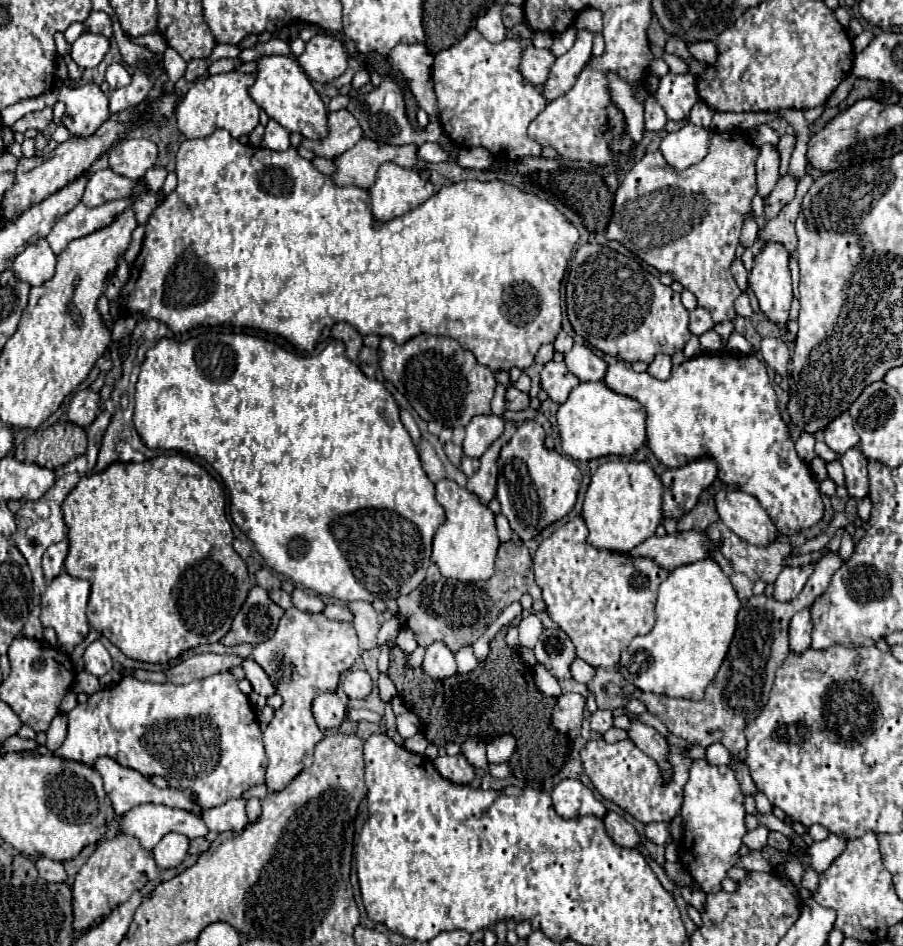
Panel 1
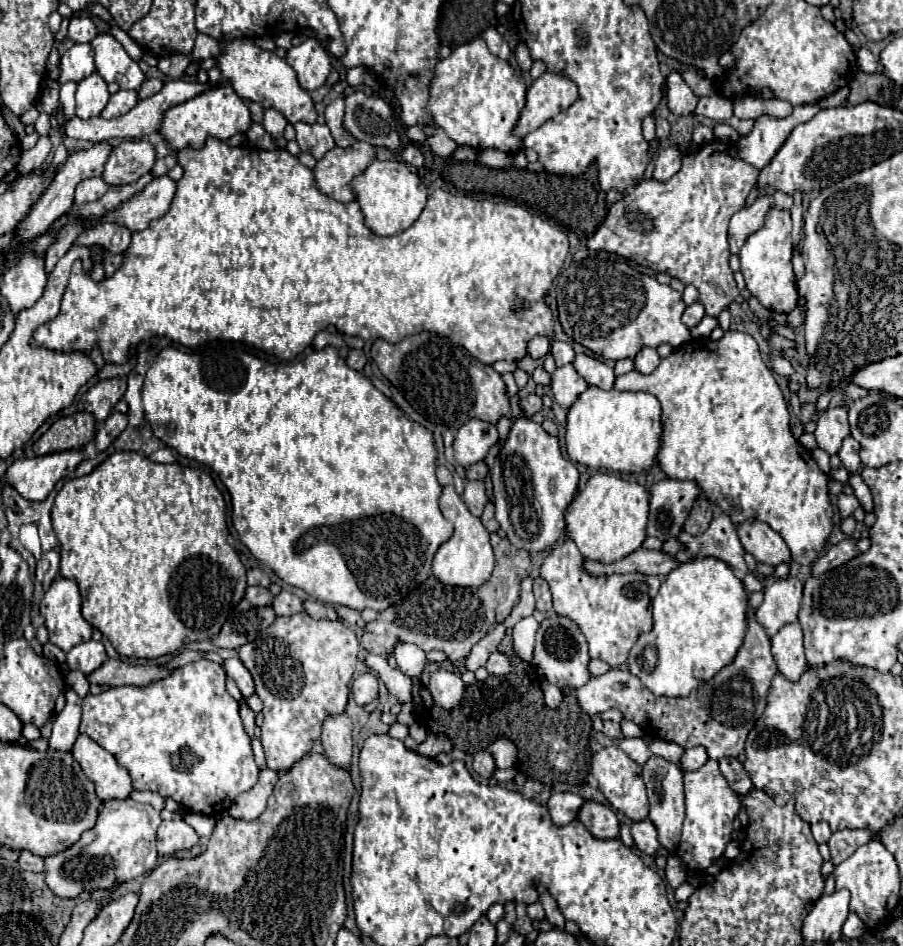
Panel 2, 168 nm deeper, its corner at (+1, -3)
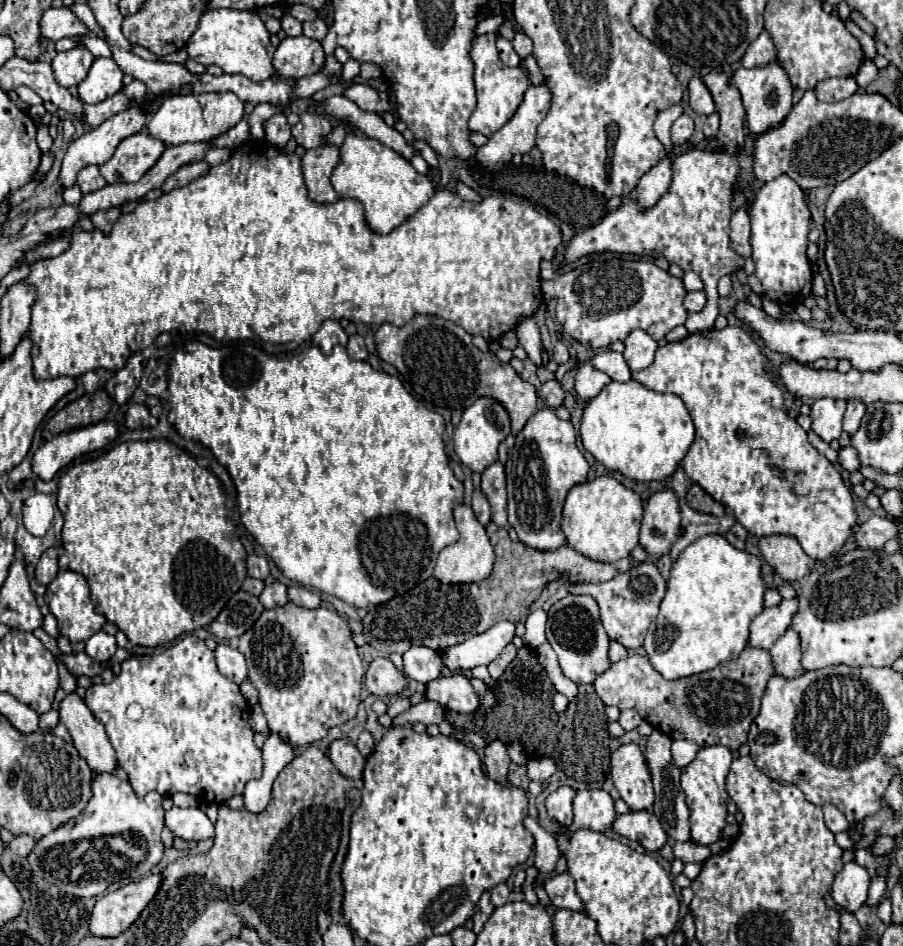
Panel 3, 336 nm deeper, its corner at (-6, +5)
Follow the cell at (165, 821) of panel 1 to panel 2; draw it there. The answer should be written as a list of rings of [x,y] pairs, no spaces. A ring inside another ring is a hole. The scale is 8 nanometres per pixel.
[[[131,798],[105,800],[95,826],[83,832],[77,844],[45,858],[45,884],[55,896],[75,900],[81,892],[113,888],[151,872],[157,862],[155,832],[159,824],[161,816],[151,804],[139,804]]]

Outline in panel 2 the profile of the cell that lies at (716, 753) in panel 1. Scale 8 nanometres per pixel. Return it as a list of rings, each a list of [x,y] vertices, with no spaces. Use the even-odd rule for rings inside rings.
[[[697,746],[697,748],[689,748],[689,750],[685,750],[683,752],[683,756],[681,756],[681,760],[679,760],[679,768],[681,770],[699,770],[705,762],[707,762],[707,752],[705,752],[705,748],[701,748],[701,746]]]

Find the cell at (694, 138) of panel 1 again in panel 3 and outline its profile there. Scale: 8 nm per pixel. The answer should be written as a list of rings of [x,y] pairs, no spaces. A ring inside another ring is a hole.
[[[670,156],[662,158],[650,172],[646,172],[638,186],[636,186],[636,196],[640,200],[642,208],[650,208],[656,204],[656,200],[668,192],[668,186],[672,182],[672,160]]]

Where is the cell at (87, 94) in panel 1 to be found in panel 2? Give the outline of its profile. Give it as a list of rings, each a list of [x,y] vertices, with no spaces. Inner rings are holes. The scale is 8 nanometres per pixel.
[[[93,72],[89,78],[81,80],[75,92],[75,112],[81,118],[93,118],[99,116],[101,110],[107,106],[109,102],[109,90],[107,90],[107,82],[101,78],[101,74]]]

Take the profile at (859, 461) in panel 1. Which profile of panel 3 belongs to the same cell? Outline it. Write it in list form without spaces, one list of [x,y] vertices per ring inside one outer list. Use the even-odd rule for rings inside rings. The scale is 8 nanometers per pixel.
[[[848,402],[848,410],[846,410],[846,416],[844,416],[844,432],[854,436],[854,432],[860,426],[860,420],[864,416],[864,410],[866,410],[866,404],[862,404],[862,402]]]

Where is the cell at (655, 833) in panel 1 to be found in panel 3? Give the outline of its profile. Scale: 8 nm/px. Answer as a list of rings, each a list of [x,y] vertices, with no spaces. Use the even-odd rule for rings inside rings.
[[[648,810],[620,814],[612,828],[620,836],[640,842],[646,850],[660,850],[668,840],[666,832],[662,830],[660,820],[656,820],[656,816]]]

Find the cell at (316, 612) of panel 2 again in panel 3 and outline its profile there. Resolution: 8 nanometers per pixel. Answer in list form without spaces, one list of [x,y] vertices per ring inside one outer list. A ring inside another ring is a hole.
[[[292,586],[288,588],[288,598],[298,604],[298,606],[304,606],[304,608],[320,608],[322,606],[322,598],[320,594],[308,590],[308,588],[302,588],[302,586]]]

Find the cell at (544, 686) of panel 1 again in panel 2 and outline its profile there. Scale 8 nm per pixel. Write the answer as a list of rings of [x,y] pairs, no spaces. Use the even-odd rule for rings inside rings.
[[[543,680],[541,688],[543,688],[543,696],[545,696],[545,702],[547,702],[547,706],[549,706],[549,708],[557,708],[557,706],[559,706],[559,702],[563,700],[563,694],[561,694],[561,690],[559,690],[557,686],[553,686],[553,684],[549,684],[547,680]]]

